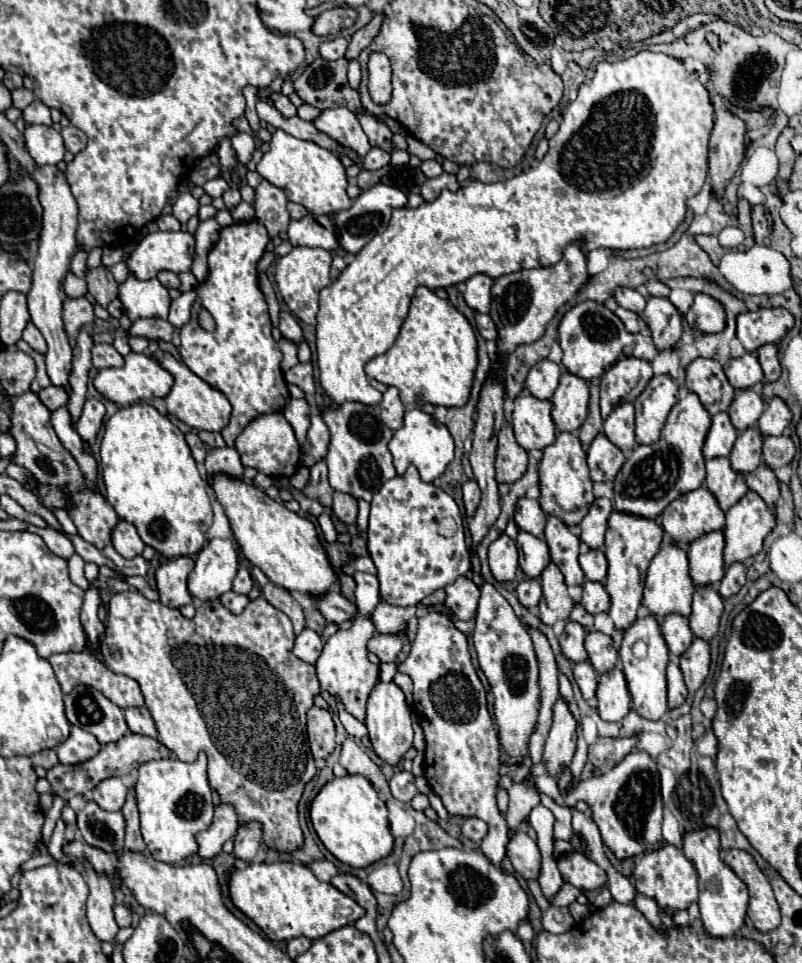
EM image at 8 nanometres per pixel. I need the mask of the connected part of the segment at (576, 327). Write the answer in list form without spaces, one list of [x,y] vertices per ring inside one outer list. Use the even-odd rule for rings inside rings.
[[[592,300],[580,302],[572,310],[568,310],[560,322],[558,332],[560,332],[558,342],[564,352],[564,358],[562,358],[564,368],[570,374],[574,374],[586,382],[600,378],[606,372],[606,368],[610,368],[614,362],[622,360],[622,358],[634,356],[634,358],[652,362],[654,356],[658,354],[658,350],[652,346],[650,338],[646,338],[644,334],[626,332],[624,324],[620,322],[620,318],[616,318],[614,312],[610,312],[604,304],[596,304]]]

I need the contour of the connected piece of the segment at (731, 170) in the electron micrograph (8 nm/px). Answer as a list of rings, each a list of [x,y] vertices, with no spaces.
[[[720,108],[716,114],[714,130],[710,136],[710,176],[712,176],[712,192],[716,198],[722,198],[726,182],[736,174],[744,152],[746,152],[746,142],[744,142],[746,126],[744,122],[730,114],[726,108]]]

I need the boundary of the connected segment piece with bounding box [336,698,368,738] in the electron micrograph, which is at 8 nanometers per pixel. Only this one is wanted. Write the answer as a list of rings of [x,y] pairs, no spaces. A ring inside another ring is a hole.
[[[336,698],[336,708],[338,708],[340,722],[342,722],[342,726],[346,728],[346,732],[348,732],[348,734],[352,734],[352,736],[356,736],[356,738],[364,738],[364,736],[368,734],[366,726],[364,726],[362,722],[358,722],[350,712],[346,712],[346,710],[344,710],[344,706],[342,706],[340,698]]]

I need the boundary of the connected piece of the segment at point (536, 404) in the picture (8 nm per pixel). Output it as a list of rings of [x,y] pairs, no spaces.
[[[524,390],[514,400],[510,424],[518,446],[522,446],[524,450],[544,450],[554,442],[556,426],[552,426],[550,410],[550,402],[540,402],[538,398],[532,398],[528,390]]]

